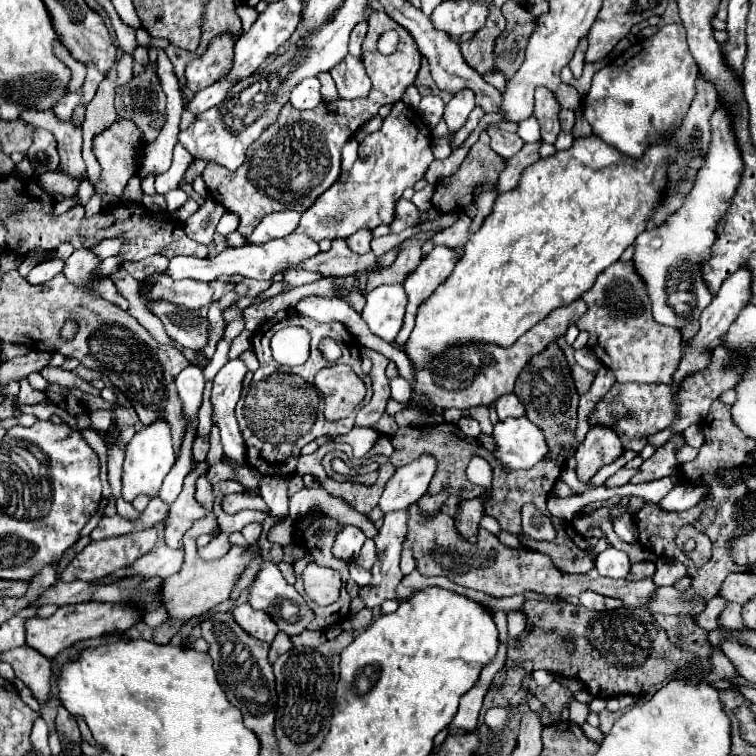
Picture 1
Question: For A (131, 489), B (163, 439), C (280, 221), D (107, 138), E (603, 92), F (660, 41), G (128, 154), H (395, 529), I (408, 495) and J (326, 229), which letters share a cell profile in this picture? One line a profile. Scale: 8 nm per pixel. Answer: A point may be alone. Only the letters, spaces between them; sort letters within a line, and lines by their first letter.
A B
C
D G
E F
H
I
J

